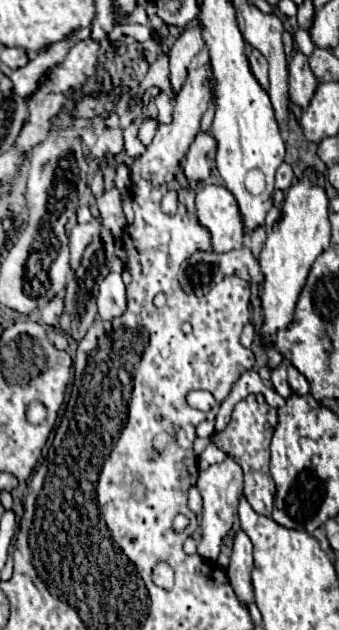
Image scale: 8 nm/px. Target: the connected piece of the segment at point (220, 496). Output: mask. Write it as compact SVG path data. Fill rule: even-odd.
M227 455L223 463L215 463L207 471L199 473L197 489L203 495L203 521L201 521L203 539L199 541L197 551L199 551L199 555L203 559L217 561L217 555L219 555L219 549L221 549L221 541L227 535L227 531L231 529L231 525L233 525L235 513L237 513L237 501L243 495L243 471L235 463L235 459Z

